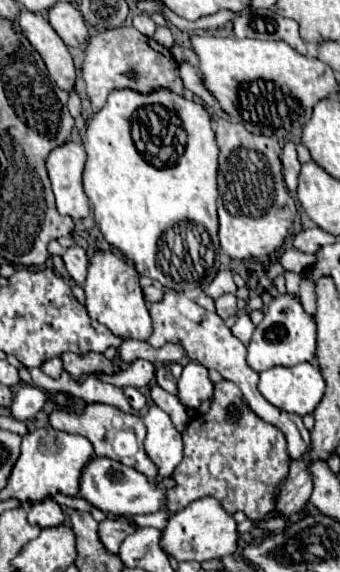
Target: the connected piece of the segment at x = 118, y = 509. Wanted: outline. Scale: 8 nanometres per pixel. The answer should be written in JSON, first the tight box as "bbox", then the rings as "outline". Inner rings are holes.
{"bbox":[80,457,166,515],"outline":[[[94,457],[92,463],[88,463],[80,481],[80,495],[110,515],[146,515],[166,509],[166,491],[158,483],[152,483],[146,475],[114,459]]]}

